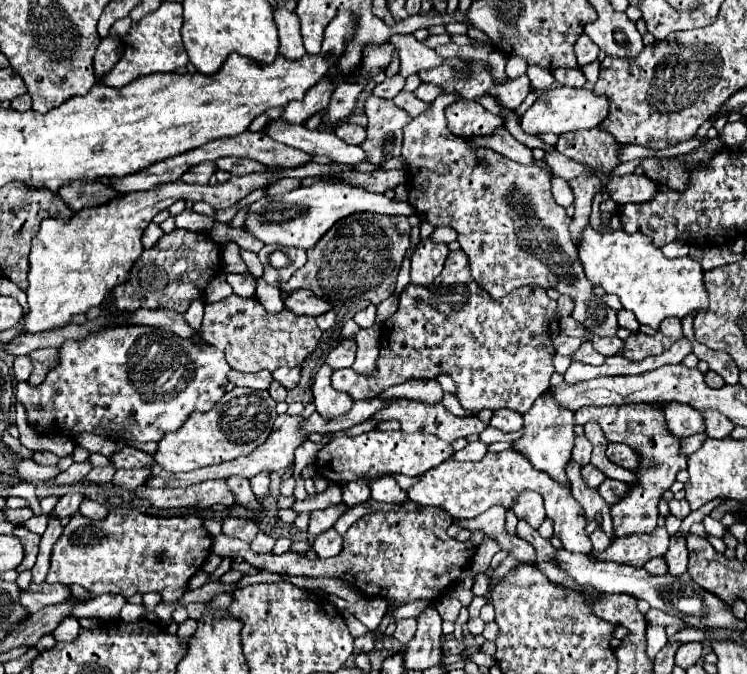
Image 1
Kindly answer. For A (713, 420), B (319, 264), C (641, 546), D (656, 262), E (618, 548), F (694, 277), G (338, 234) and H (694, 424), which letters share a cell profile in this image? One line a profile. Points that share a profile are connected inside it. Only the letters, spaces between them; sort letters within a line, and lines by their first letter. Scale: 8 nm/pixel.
A
B G
C E
D F
H

